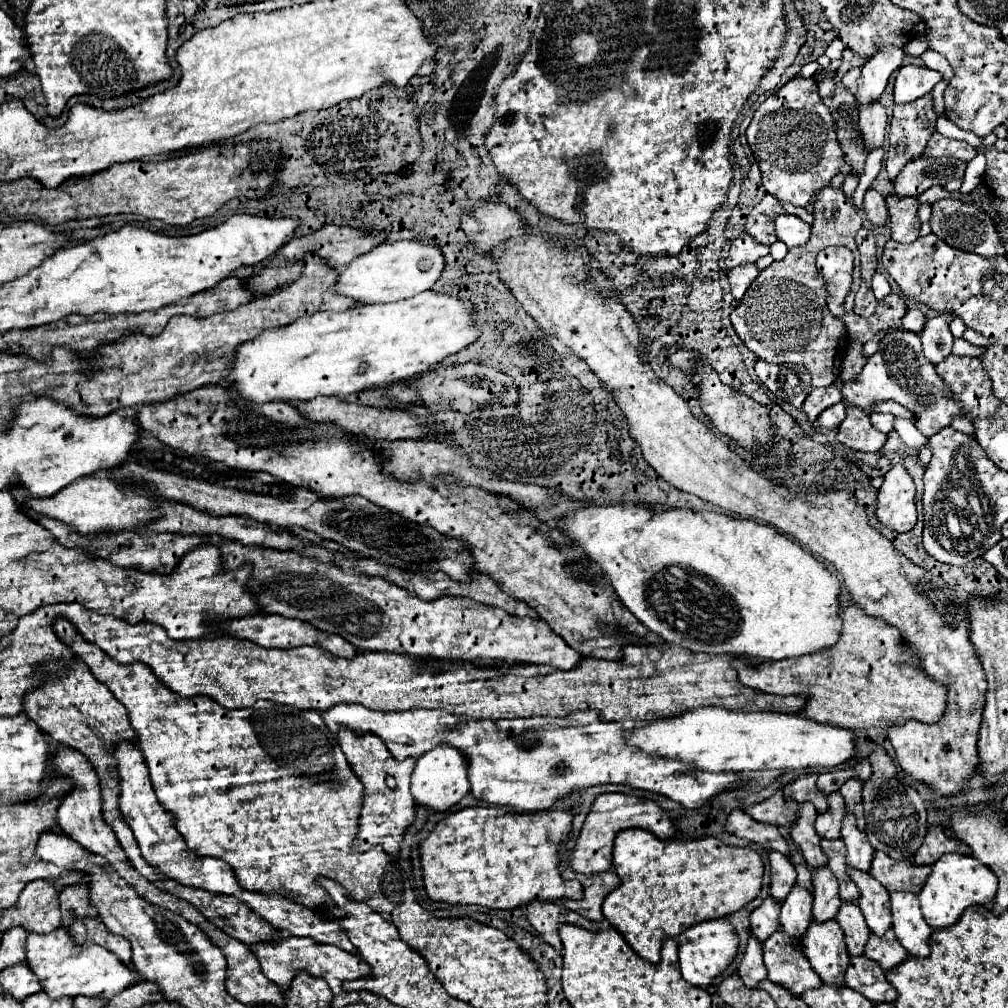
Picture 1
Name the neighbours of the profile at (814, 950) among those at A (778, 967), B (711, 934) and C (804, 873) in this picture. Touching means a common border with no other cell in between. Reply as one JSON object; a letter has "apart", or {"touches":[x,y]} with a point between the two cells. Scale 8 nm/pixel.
{"A":{"touches":[809,961]},"B":"apart","C":"apart"}

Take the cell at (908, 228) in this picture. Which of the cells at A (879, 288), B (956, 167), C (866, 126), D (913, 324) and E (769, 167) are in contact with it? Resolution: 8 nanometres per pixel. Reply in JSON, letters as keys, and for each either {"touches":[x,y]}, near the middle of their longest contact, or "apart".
{"A":"apart","B":{"touches":[904,196]},"C":"apart","D":"apart","E":"apart"}

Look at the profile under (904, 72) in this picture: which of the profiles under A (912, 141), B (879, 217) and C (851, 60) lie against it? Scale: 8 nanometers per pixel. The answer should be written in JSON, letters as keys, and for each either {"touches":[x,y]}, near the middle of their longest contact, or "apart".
{"A":{"touches":[912,100]},"B":"apart","C":"apart"}

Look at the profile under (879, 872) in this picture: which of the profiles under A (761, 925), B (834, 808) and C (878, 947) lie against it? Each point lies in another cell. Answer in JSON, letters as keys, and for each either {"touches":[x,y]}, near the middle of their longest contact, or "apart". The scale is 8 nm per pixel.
{"A":"apart","B":"apart","C":"apart"}

